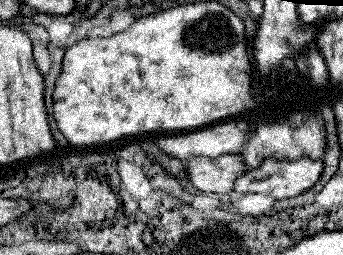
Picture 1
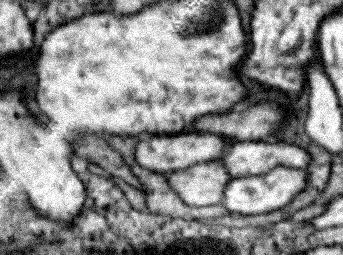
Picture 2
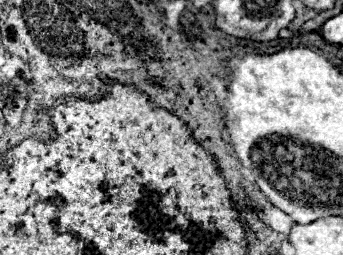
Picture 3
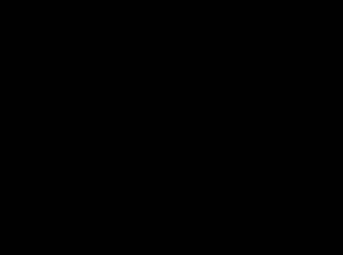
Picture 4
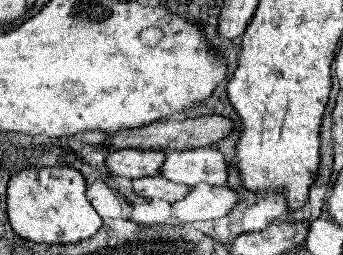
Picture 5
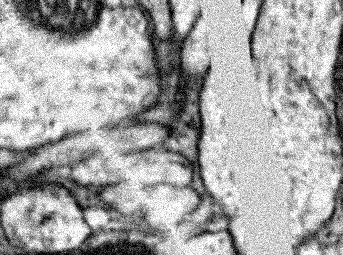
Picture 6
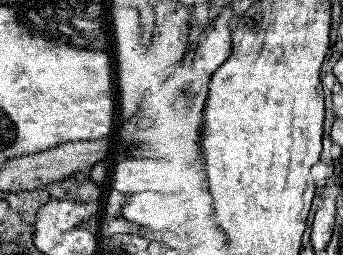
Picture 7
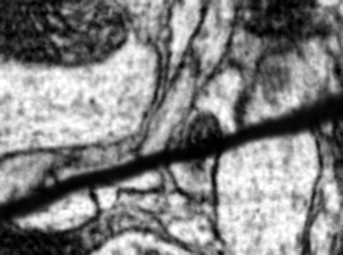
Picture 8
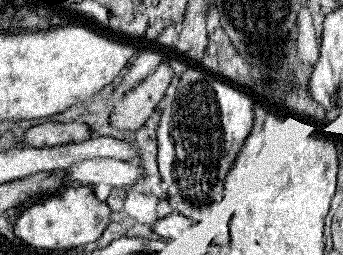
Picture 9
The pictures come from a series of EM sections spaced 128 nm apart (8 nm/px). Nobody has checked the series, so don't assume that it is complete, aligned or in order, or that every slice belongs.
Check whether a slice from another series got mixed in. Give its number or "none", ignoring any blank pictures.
3

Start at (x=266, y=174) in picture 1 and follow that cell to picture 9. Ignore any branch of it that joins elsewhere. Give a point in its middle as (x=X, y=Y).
(x=120, y=174)

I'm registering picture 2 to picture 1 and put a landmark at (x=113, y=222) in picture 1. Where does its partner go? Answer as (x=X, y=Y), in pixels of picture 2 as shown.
(x=118, y=229)

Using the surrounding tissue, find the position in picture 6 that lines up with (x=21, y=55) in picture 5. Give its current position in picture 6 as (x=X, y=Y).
(x=17, y=60)

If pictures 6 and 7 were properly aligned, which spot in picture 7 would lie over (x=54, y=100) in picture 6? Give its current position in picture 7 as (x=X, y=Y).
(x=82, y=103)

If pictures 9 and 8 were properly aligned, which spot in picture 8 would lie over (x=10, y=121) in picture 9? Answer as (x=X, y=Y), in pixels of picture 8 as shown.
(x=22, y=156)

